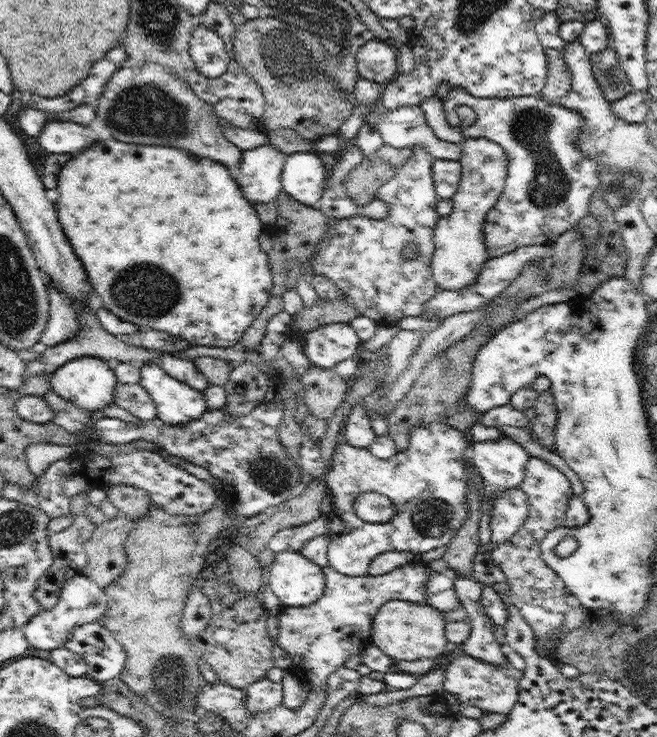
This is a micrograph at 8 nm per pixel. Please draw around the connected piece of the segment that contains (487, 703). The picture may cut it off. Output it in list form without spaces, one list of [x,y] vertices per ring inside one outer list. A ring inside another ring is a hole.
[[[470,654],[457,656],[450,665],[443,669],[442,691],[454,695],[460,703],[482,709],[484,713],[499,713],[507,716],[514,702],[519,698],[517,692],[519,680],[510,678],[510,668],[512,668],[510,664],[504,666],[485,664]]]

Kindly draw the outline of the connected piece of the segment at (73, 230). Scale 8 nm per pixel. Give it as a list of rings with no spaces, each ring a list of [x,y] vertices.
[[[113,137],[104,142],[96,142],[84,152],[67,158],[66,166],[62,168],[62,172],[58,172],[60,176],[57,179],[57,188],[60,190],[60,198],[55,203],[58,208],[58,218],[76,256],[80,258],[88,274],[92,289],[100,296],[102,306],[126,322],[138,327],[166,332],[172,337],[182,337],[190,345],[235,347],[242,340],[246,329],[252,325],[254,319],[268,304],[272,289],[274,289],[274,282],[269,257],[261,250],[260,238],[258,238],[267,229],[262,225],[255,208],[252,208],[252,204],[244,198],[240,186],[236,184],[237,180],[228,174],[228,168],[220,162],[196,156],[182,148],[154,146],[154,144],[122,144],[122,142],[116,142]]]

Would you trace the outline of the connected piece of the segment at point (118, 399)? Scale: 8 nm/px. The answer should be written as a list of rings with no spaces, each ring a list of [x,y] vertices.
[[[118,381],[114,389],[114,404],[128,410],[142,421],[152,422],[158,417],[152,397],[139,382],[132,384]]]

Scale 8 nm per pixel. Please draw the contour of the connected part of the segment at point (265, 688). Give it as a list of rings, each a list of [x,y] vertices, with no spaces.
[[[262,679],[254,682],[248,689],[245,708],[249,714],[264,714],[282,704],[282,686],[272,680]]]

